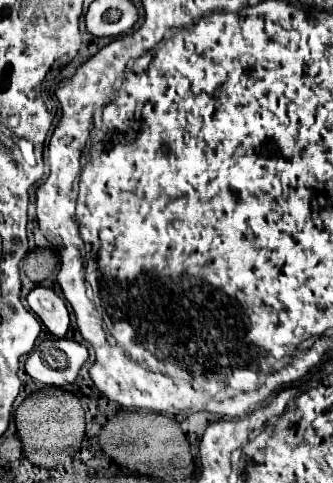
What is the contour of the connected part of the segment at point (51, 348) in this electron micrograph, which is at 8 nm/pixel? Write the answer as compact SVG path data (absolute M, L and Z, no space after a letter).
M45 339L29 353L29 357L25 361L25 371L33 379L41 381L43 385L65 387L65 385L69 385L77 379L77 373L83 367L83 363L87 361L87 357L89 357L87 347L77 343L77 341L71 341L71 339Z

